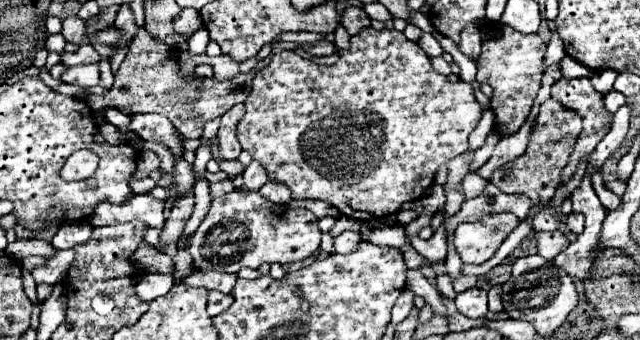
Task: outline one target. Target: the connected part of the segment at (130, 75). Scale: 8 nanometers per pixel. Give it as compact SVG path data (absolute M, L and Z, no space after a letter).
M139 28L129 46L127 58L123 60L119 72L115 74L113 88L105 96L89 96L87 104L91 104L93 112L99 112L103 108L117 108L119 112L123 112L127 116L147 114L147 112L163 114L171 120L171 124L181 132L183 138L201 138L203 126L207 120L223 116L223 112L227 112L235 104L241 104L247 100L247 96L251 92L253 76L258 70L266 67L275 54L286 50L292 51L296 48L302 48L313 56L329 56L335 50L335 46L327 40L321 40L317 44L299 45L293 42L279 41L273 44L270 55L259 61L249 74L239 74L237 78L225 80L225 82L218 81L216 78L195 78L195 76L185 80L179 74L179 62L177 62L179 50L169 48L163 42L157 42L155 38L149 36L149 32L145 28Z

